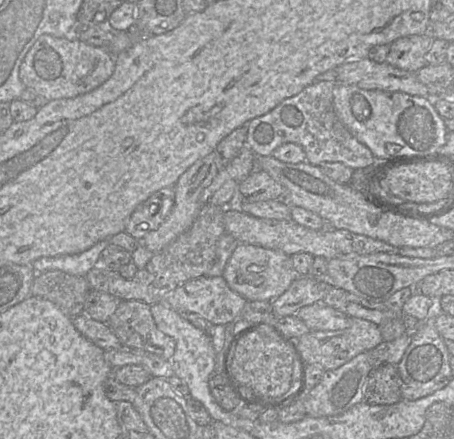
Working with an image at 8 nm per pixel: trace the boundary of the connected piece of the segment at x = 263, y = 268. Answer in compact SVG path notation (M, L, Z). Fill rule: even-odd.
M240 243L226 263L222 276L228 286L247 301L273 301L289 288L297 273L291 256L278 250Z

